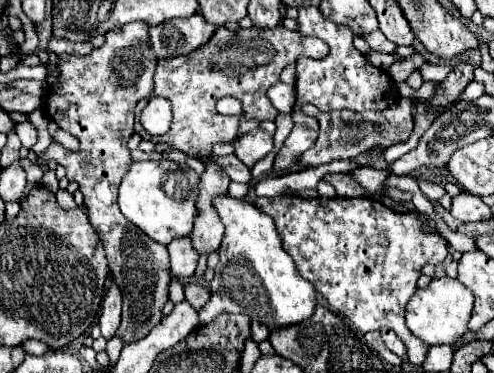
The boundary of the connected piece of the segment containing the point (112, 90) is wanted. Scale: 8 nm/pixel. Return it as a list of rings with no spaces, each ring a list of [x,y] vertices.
[[[129,22],[125,26],[109,30],[105,34],[105,44],[101,48],[93,48],[87,56],[59,54],[57,58],[59,58],[59,62],[57,62],[59,76],[57,76],[57,84],[51,86],[47,92],[45,114],[53,122],[57,122],[59,128],[67,130],[69,134],[73,134],[79,140],[79,150],[71,152],[71,150],[65,150],[61,144],[51,144],[47,148],[43,160],[57,160],[57,164],[65,166],[67,178],[75,180],[79,184],[81,192],[85,194],[89,222],[103,242],[103,248],[105,248],[105,254],[109,260],[109,268],[111,268],[111,276],[115,278],[115,282],[123,294],[123,316],[121,316],[121,324],[117,328],[117,338],[121,338],[123,344],[131,344],[135,340],[145,338],[151,332],[151,328],[155,324],[159,324],[159,320],[163,318],[161,310],[163,310],[165,302],[169,300],[169,296],[167,296],[167,286],[169,286],[167,248],[153,242],[149,236],[141,234],[141,230],[137,226],[133,226],[131,222],[125,220],[125,216],[121,214],[121,210],[117,206],[119,182],[125,176],[125,172],[129,170],[129,164],[133,162],[129,156],[129,148],[127,148],[127,140],[133,134],[133,108],[141,98],[145,98],[153,92],[153,72],[155,72],[157,56],[153,54],[151,46],[149,46],[149,24]]]

